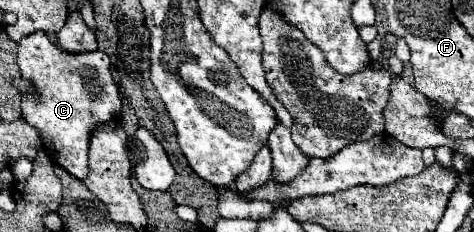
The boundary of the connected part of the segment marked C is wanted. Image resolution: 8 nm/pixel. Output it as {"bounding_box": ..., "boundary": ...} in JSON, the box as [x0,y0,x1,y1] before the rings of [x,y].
{"bounding_box":[18,31,122,181],"boundary":[[[36,31],[18,41],[18,67],[22,77],[30,83],[30,93],[22,95],[22,119],[40,131],[42,145],[48,157],[56,165],[64,167],[72,177],[84,181],[84,177],[88,177],[88,153],[92,131],[98,127],[98,123],[112,121],[122,107],[116,83],[110,73],[110,57],[102,51],[80,55],[66,53],[56,43],[52,43],[44,31]]]}

